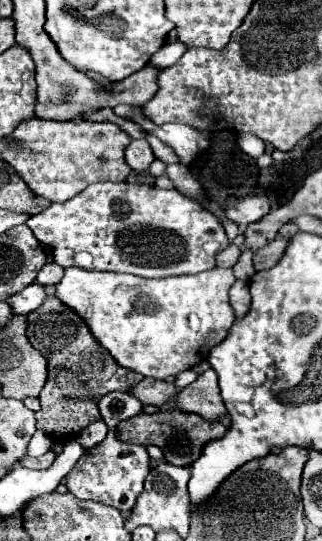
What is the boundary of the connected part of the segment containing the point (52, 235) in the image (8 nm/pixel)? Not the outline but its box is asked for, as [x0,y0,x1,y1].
[27,183,229,279]

